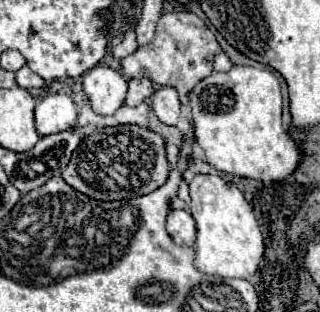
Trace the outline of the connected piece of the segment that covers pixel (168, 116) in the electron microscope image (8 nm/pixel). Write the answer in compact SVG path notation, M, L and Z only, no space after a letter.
M172 86L158 88L152 96L152 108L154 108L156 116L160 118L160 122L174 126L180 116L180 98L178 98L176 88L172 88Z

